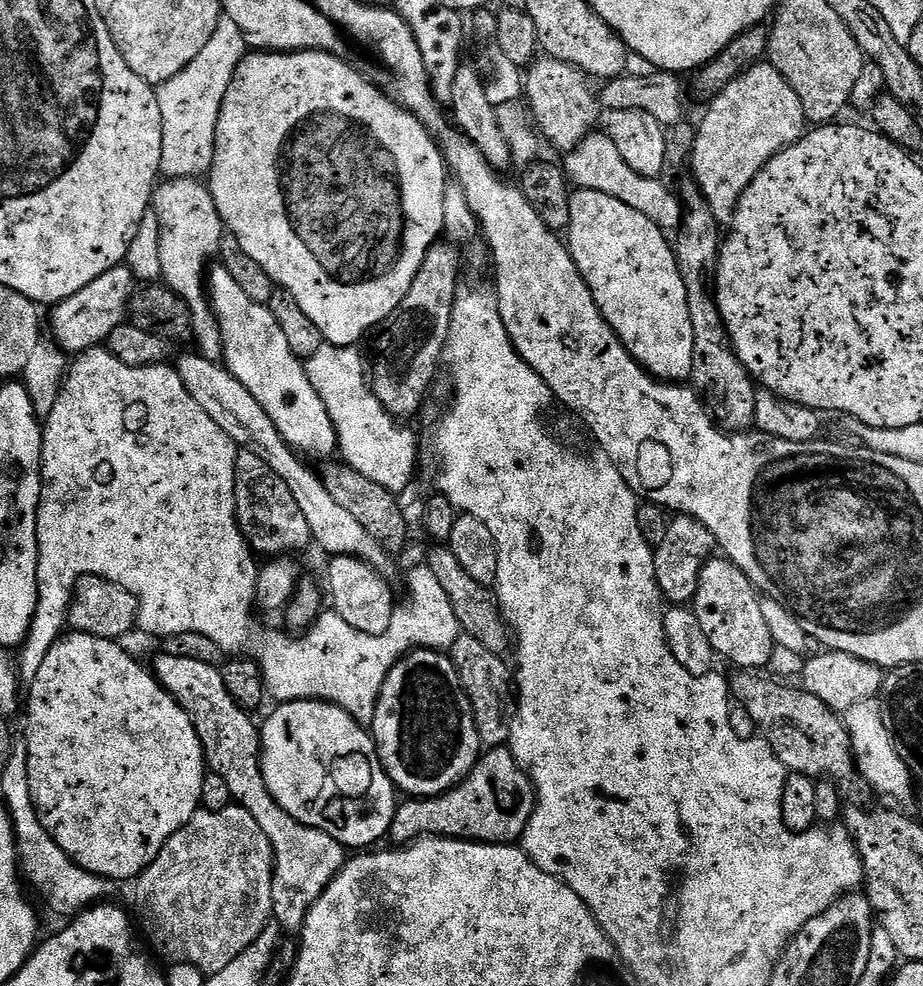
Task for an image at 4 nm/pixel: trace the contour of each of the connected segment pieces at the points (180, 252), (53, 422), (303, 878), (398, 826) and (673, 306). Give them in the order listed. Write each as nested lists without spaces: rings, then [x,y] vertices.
[[[186,176],[168,178],[163,182],[155,185],[150,205],[151,215],[153,217],[156,215],[156,224],[160,227],[160,245],[157,246],[156,252],[160,255],[160,272],[164,275],[162,280],[170,290],[174,290],[174,294],[181,296],[186,302],[186,306],[192,315],[192,335],[194,344],[197,344],[195,347],[198,349],[199,355],[216,358],[222,352],[220,327],[206,295],[206,269],[213,259],[211,256],[215,257],[219,253],[220,240],[226,235],[226,229],[224,223],[220,221],[218,210],[214,206],[214,198],[208,192],[207,183]]]
[[[103,347],[89,348],[87,353],[79,357],[76,365],[74,363],[67,369],[60,385],[60,393],[54,408],[42,424],[42,439],[40,441],[40,505],[36,507],[36,545],[38,546],[38,564],[36,566],[36,582],[38,596],[36,598],[36,609],[32,618],[32,624],[28,630],[18,655],[18,672],[21,677],[31,678],[38,674],[38,666],[46,658],[46,654],[52,649],[58,637],[66,628],[66,601],[76,581],[81,576],[100,576],[103,580],[114,582],[122,586],[122,590],[130,590],[136,599],[138,612],[136,623],[139,631],[144,631],[148,636],[173,636],[174,634],[206,634],[210,642],[219,646],[225,654],[240,654],[243,648],[253,648],[254,659],[260,666],[260,677],[264,679],[264,686],[269,697],[272,696],[276,702],[287,702],[290,700],[324,700],[327,704],[336,704],[346,714],[350,714],[355,720],[371,722],[374,718],[376,703],[380,697],[380,691],[384,685],[386,674],[400,661],[402,656],[407,656],[413,649],[426,648],[429,650],[451,649],[462,629],[458,618],[454,614],[454,606],[450,606],[450,598],[446,598],[446,590],[434,578],[434,570],[430,570],[427,563],[420,562],[417,568],[408,572],[408,597],[402,599],[395,605],[393,617],[390,618],[390,626],[386,632],[378,637],[370,634],[359,633],[353,626],[344,622],[333,610],[321,611],[319,616],[311,623],[307,630],[299,634],[287,636],[284,632],[260,632],[256,625],[257,613],[254,611],[256,601],[256,574],[258,571],[257,557],[244,539],[242,530],[236,521],[236,499],[234,498],[234,462],[238,451],[234,441],[190,398],[190,390],[182,382],[182,378],[175,367],[164,364],[149,364],[146,368],[135,368],[126,366],[126,362],[118,362]]]
[[[163,651],[157,656],[157,660],[150,664],[151,671],[157,682],[179,702],[182,710],[186,710],[186,714],[194,722],[194,730],[198,734],[200,745],[204,747],[205,765],[212,774],[226,782],[233,801],[239,807],[245,808],[254,818],[254,822],[258,822],[258,826],[262,826],[262,834],[266,834],[270,842],[272,847],[272,914],[275,923],[279,924],[285,933],[299,933],[304,926],[306,914],[344,864],[346,859],[344,845],[330,838],[330,834],[322,830],[314,830],[298,822],[290,814],[286,814],[286,810],[282,810],[278,802],[274,802],[260,769],[260,728],[248,717],[251,715],[240,708],[238,702],[234,702],[234,698],[230,698],[226,690],[223,671],[214,664],[194,662],[194,658],[174,658],[174,654],[166,654]]]
[[[501,746],[499,748],[488,748],[487,751],[483,753],[477,759],[477,762],[471,770],[469,770],[467,776],[460,781],[459,784],[455,784],[454,787],[446,789],[445,792],[439,792],[437,796],[417,796],[415,798],[408,798],[404,801],[397,803],[396,813],[392,819],[392,825],[388,831],[388,836],[390,837],[391,843],[396,846],[403,846],[412,843],[414,840],[419,840],[422,836],[449,836],[455,840],[476,840],[479,844],[511,844],[515,845],[517,841],[521,839],[528,825],[528,819],[532,817],[532,811],[536,809],[536,789],[532,787],[531,780],[528,779],[528,775],[521,770],[518,766],[518,762],[514,757],[512,757],[511,751],[507,747]]]
[[[576,188],[569,198],[566,247],[604,321],[615,330],[628,353],[661,382],[687,381],[692,375],[694,326],[690,322],[690,305],[686,302],[686,282],[666,232],[618,198],[599,193],[598,190]]]

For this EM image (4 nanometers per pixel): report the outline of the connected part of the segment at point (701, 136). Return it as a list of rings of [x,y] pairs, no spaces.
[[[757,62],[735,76],[717,96],[711,97],[709,104],[712,105],[701,118],[696,141],[692,144],[691,179],[706,198],[717,221],[728,222],[736,213],[736,203],[740,201],[740,196],[752,179],[768,165],[777,152],[805,135],[806,113],[796,91],[786,82],[786,78],[782,78],[779,70],[767,62]]]

